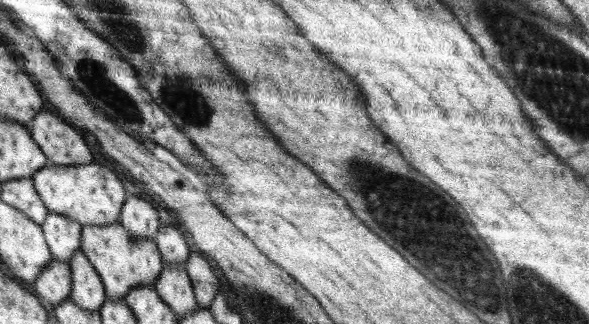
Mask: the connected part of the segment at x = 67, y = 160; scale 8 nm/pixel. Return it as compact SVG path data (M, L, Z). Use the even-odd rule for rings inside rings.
M41 109L30 128L34 140L48 157L49 165L78 165L93 161L83 136L63 124L55 114Z

